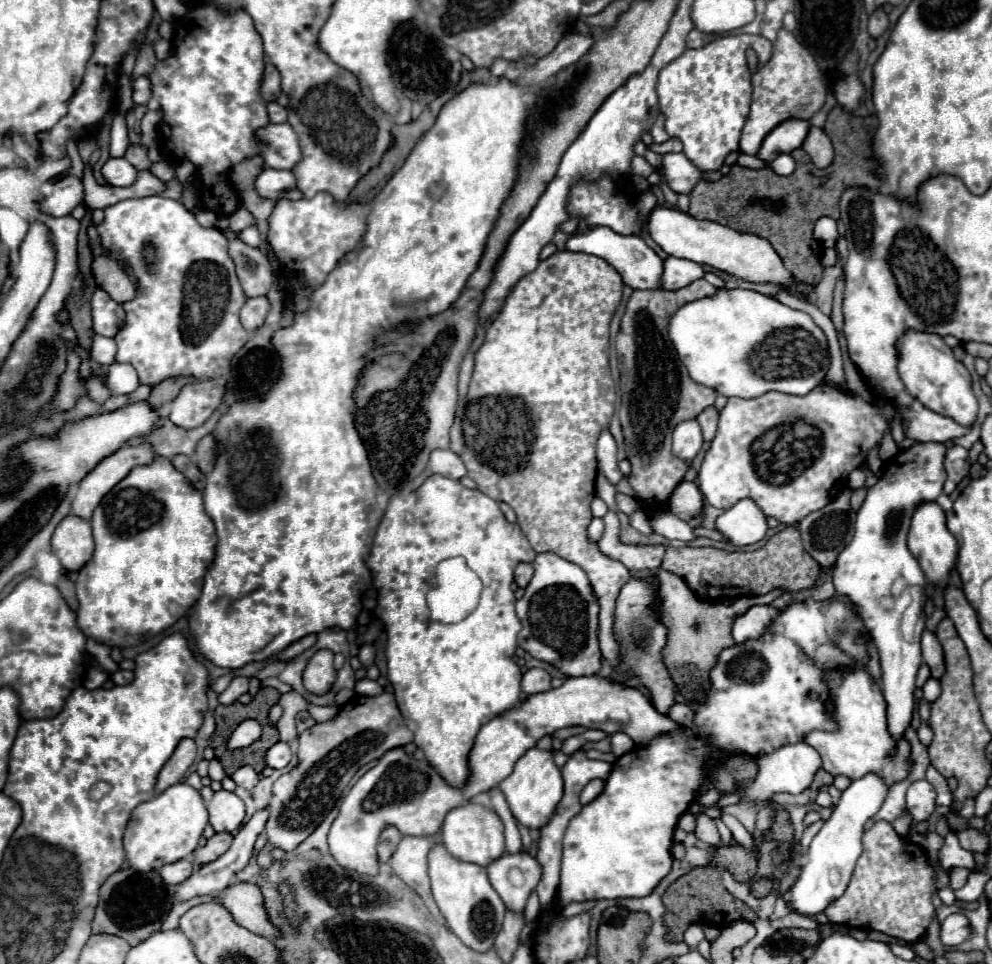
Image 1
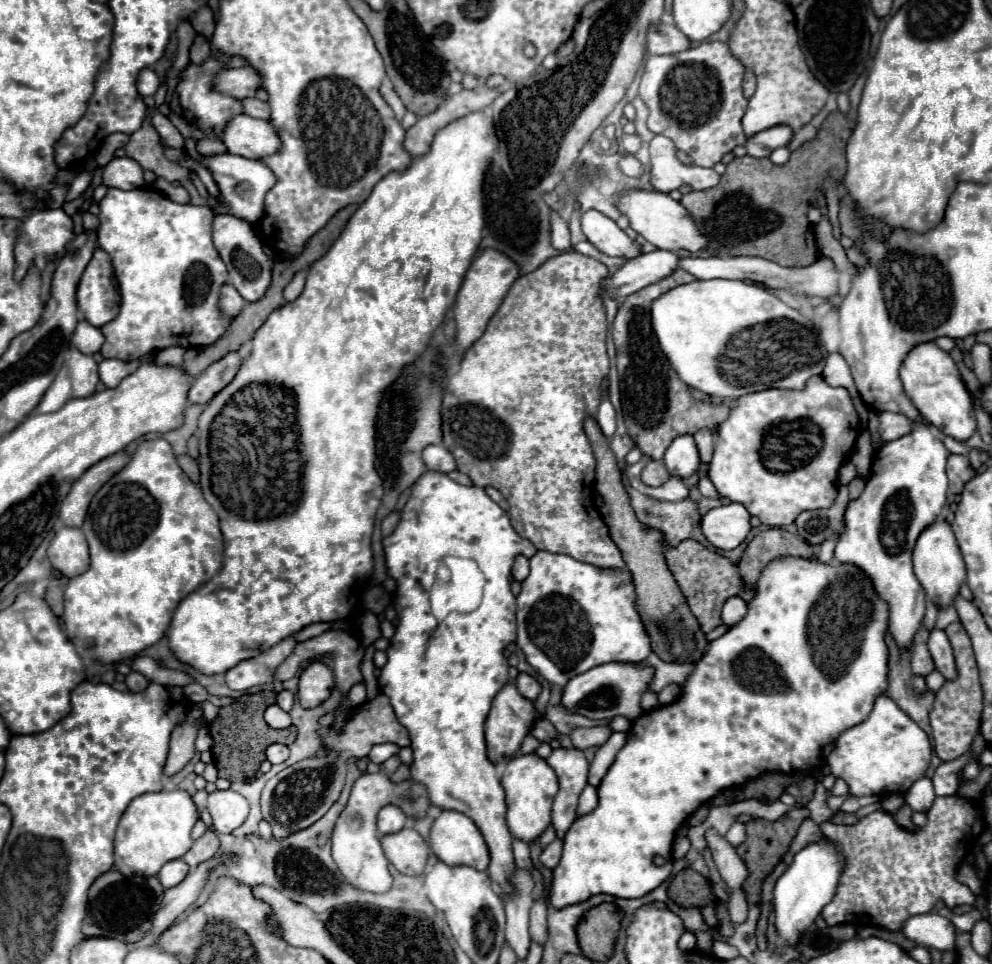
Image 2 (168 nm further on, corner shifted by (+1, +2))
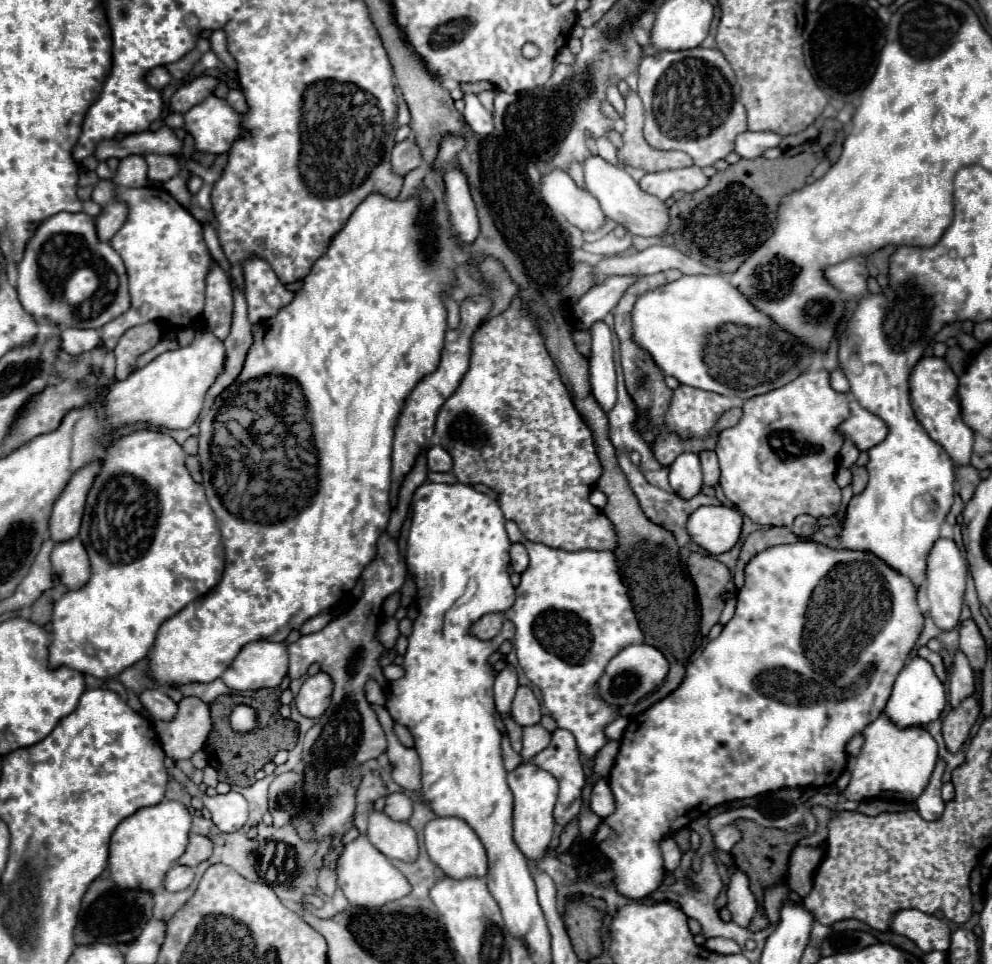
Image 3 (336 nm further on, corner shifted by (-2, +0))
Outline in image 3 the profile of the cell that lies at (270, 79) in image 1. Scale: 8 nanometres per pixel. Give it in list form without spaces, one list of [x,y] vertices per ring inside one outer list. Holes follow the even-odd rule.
[[[199,76],[193,82],[181,86],[173,96],[171,96],[171,110],[173,112],[189,112],[193,106],[201,104],[207,96],[213,94],[217,88],[217,78],[211,76]]]

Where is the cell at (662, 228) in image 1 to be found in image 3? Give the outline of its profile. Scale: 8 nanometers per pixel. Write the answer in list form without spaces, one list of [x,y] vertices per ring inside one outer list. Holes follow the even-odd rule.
[[[593,156],[585,162],[583,170],[585,170],[587,190],[599,200],[607,218],[615,220],[617,224],[623,224],[635,236],[663,238],[663,236],[669,234],[669,230],[671,230],[669,206],[663,200],[659,200],[657,196],[643,192],[639,188],[639,184],[621,166],[611,166],[603,158]]]

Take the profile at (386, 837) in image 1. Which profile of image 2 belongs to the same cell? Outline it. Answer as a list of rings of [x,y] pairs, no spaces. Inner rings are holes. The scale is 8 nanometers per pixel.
[[[384,806],[378,812],[378,832],[380,834],[392,834],[406,826],[408,816],[398,806]]]

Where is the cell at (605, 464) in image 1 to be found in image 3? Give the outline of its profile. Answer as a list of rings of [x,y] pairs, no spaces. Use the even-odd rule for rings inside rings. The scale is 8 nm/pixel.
[[[595,322],[589,332],[593,338],[591,358],[589,358],[593,396],[605,412],[611,412],[617,404],[617,382],[615,382],[615,366],[613,366],[611,330],[603,322]]]

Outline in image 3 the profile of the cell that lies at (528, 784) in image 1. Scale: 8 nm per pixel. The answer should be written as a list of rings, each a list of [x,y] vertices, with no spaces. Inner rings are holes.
[[[533,762],[519,764],[515,770],[507,774],[509,788],[515,796],[515,812],[513,812],[513,836],[519,846],[519,850],[529,858],[529,860],[539,860],[545,856],[545,850],[551,842],[553,836],[553,806],[557,800],[557,780],[553,774],[547,770],[535,766]]]

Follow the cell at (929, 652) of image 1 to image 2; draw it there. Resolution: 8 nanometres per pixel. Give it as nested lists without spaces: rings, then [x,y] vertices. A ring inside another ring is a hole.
[[[932,630],[928,638],[928,648],[934,658],[936,668],[944,674],[946,680],[956,680],[956,664],[954,664],[954,652],[948,642],[948,636],[942,630]]]

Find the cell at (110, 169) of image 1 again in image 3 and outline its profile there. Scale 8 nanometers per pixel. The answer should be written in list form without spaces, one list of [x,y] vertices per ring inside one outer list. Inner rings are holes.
[[[127,156],[119,162],[117,174],[113,176],[115,186],[141,188],[147,186],[147,162],[143,156]]]

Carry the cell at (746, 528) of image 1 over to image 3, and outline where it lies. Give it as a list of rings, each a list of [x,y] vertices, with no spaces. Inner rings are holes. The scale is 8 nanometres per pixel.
[[[703,506],[691,514],[687,530],[691,538],[709,554],[729,552],[741,534],[743,518],[735,508]]]

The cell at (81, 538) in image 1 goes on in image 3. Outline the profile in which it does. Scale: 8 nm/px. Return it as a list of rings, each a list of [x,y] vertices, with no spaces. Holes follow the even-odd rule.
[[[71,538],[55,544],[51,552],[51,564],[53,564],[53,572],[69,590],[81,588],[83,584],[87,584],[91,576],[89,556],[79,538]]]

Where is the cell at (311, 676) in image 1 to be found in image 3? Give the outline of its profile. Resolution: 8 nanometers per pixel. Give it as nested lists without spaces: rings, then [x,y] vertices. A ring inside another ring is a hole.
[[[317,672],[315,676],[309,676],[297,698],[295,698],[295,706],[299,710],[299,714],[307,716],[307,718],[319,718],[331,702],[331,694],[333,694],[333,680],[329,674],[325,672]]]

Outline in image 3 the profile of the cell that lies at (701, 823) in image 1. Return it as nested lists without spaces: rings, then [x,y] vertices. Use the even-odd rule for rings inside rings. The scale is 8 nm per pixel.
[[[733,866],[731,870],[731,880],[727,890],[727,908],[733,916],[733,922],[739,926],[749,926],[757,908],[757,902],[749,890],[749,878],[737,866]]]

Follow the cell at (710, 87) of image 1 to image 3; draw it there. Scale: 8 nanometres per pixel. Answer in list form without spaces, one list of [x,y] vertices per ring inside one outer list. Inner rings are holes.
[[[681,50],[681,52],[659,52],[645,56],[639,66],[639,98],[645,106],[643,136],[649,146],[657,150],[683,150],[699,168],[713,166],[735,148],[735,138],[747,130],[747,116],[741,104],[741,88],[737,84],[731,64],[719,50]]]

